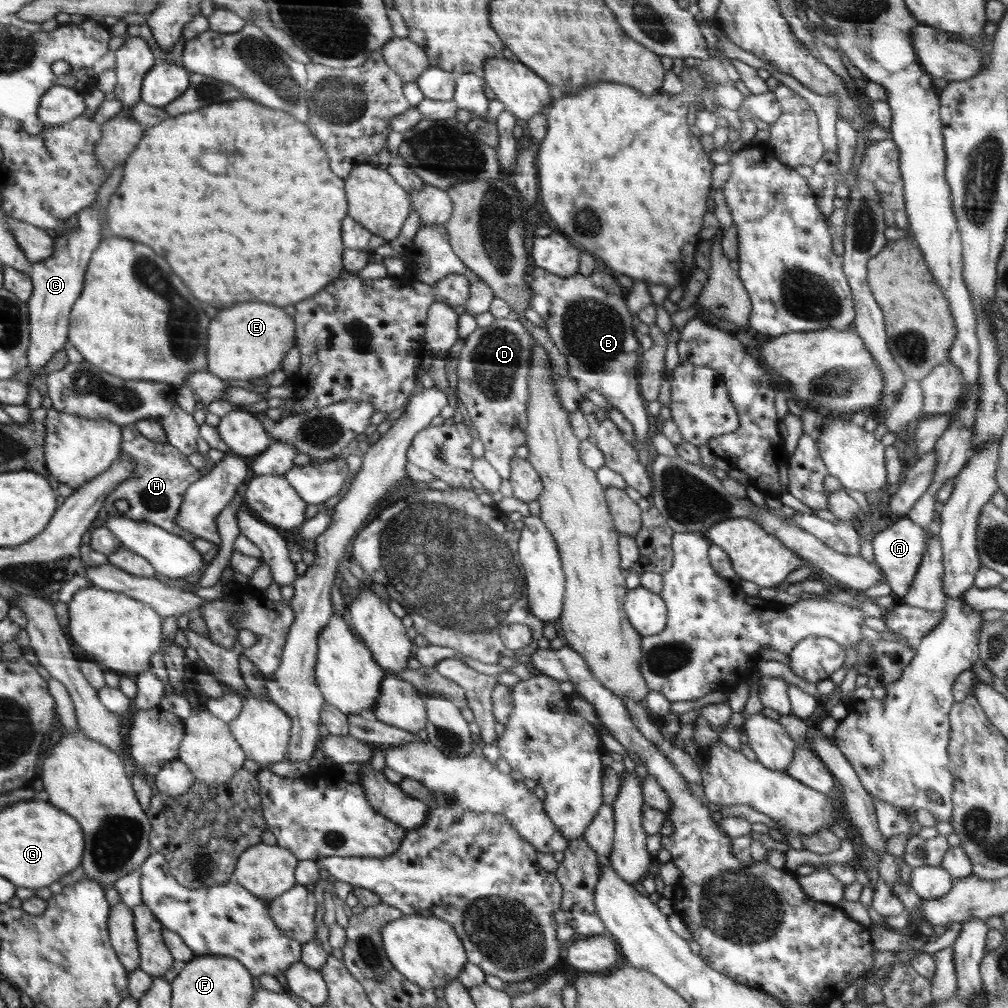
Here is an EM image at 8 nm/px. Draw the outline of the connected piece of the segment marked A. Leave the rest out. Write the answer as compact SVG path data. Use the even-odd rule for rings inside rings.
M904 517L889 528L873 535L873 538L872 550L876 557L876 565L884 572L885 582L890 585L891 592L901 599L908 592L918 573L918 567L924 557L928 534L922 530L922 526L918 526L910 518Z

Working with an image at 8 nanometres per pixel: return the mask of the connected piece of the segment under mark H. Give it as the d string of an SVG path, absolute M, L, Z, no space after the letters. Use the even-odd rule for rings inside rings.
M135 424L121 427L124 442L121 452L133 460L133 475L118 488L114 488L104 504L103 511L110 517L128 517L134 521L149 521L167 532L192 542L192 533L178 527L178 514L185 503L185 494L193 483L200 479L200 471L188 464L185 453L180 452L168 442L154 442L142 436Z

